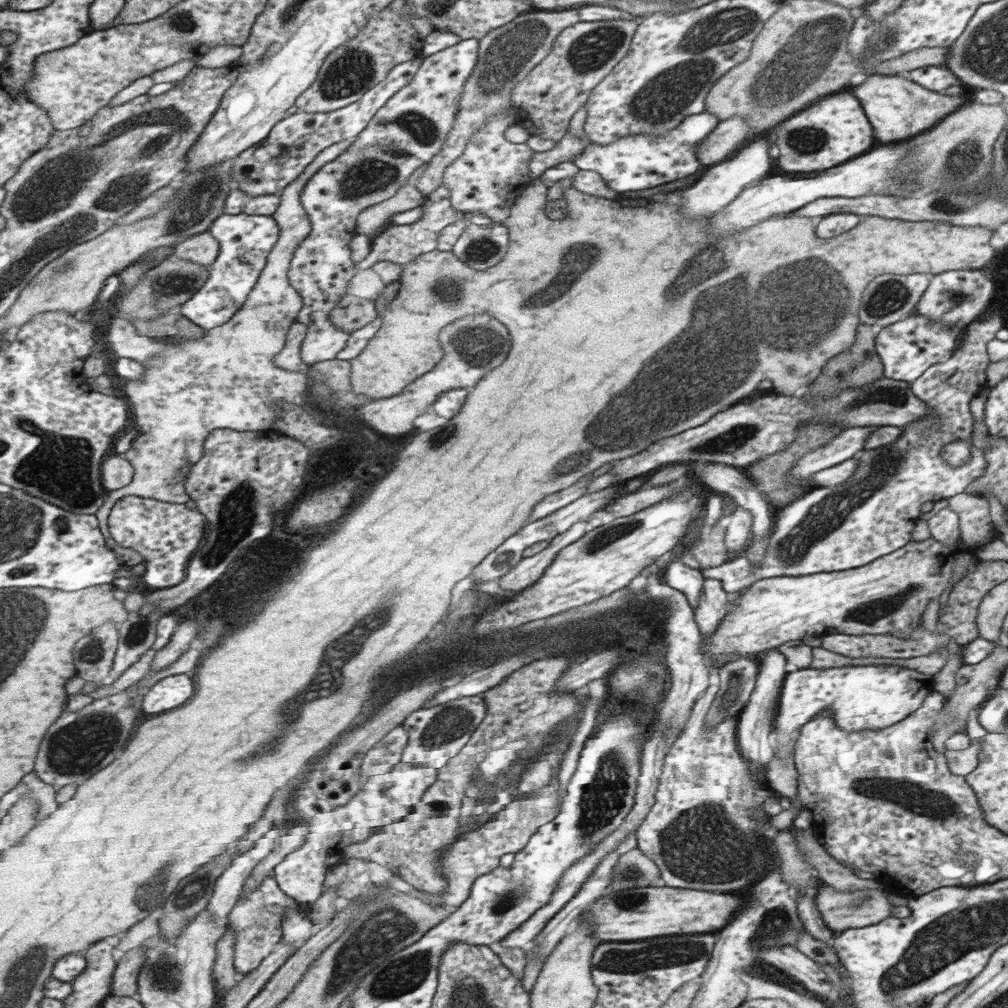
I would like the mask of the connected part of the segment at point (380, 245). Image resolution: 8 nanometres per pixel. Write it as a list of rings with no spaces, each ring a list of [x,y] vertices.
[[[441,186],[437,190],[433,190],[429,196],[425,196],[425,202],[421,206],[423,206],[423,218],[417,220],[417,224],[411,224],[411,226],[389,224],[379,236],[375,236],[371,240],[371,252],[367,254],[367,258],[363,258],[359,264],[355,264],[359,272],[365,270],[365,268],[371,268],[375,262],[393,262],[393,264],[399,264],[399,266],[411,264],[417,256],[433,252],[437,248],[437,236],[445,226],[449,226],[455,220],[465,220],[467,222],[467,218],[469,218],[469,214],[459,214],[451,206],[449,192]]]

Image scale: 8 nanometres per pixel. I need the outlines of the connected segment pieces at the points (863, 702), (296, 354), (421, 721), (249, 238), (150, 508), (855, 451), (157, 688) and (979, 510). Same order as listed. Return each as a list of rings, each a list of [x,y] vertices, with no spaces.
[[[859,664],[829,670],[799,670],[787,672],[785,684],[777,698],[777,718],[775,718],[775,744],[781,758],[793,758],[793,748],[789,750],[793,732],[805,726],[821,710],[829,708],[835,712],[837,726],[843,730],[881,730],[891,724],[905,720],[911,712],[921,708],[927,698],[927,674],[913,672],[901,666],[881,666],[881,664]]]
[[[303,322],[293,324],[293,328],[291,328],[291,332],[287,336],[287,346],[281,352],[281,356],[277,356],[277,364],[281,368],[299,370],[299,372],[309,374],[311,366],[303,358],[303,344],[305,344],[307,336],[309,336],[309,324],[303,324]]]
[[[469,696],[469,698],[455,698],[449,702],[439,702],[429,708],[421,708],[411,712],[401,728],[407,730],[409,742],[401,754],[401,762],[415,764],[415,766],[427,766],[439,770],[447,764],[449,758],[457,756],[457,752],[465,746],[469,736],[477,730],[477,726],[485,720],[485,704],[481,696]]]
[[[225,214],[215,220],[213,228],[209,230],[221,242],[221,256],[213,264],[209,282],[195,294],[187,304],[179,306],[179,312],[203,326],[205,330],[221,328],[229,324],[235,314],[245,308],[249,296],[253,294],[255,286],[259,284],[263,270],[269,264],[269,256],[281,240],[281,226],[273,216],[251,216],[251,214]]]
[[[129,496],[117,502],[111,514],[111,536],[125,548],[141,552],[147,560],[145,584],[155,588],[171,588],[187,578],[189,560],[201,548],[207,532],[207,516],[197,508],[189,510],[185,504],[161,502],[151,498]]]
[[[847,428],[847,430],[843,430],[843,436],[839,436],[831,444],[825,444],[817,450],[805,454],[803,458],[799,458],[797,464],[791,468],[791,474],[795,478],[809,478],[819,470],[837,466],[849,458],[863,454],[863,446],[865,446],[867,438],[871,436],[871,432],[875,432],[875,430],[877,428]]]
[[[193,674],[169,676],[159,684],[155,684],[149,690],[149,694],[143,698],[143,712],[159,714],[159,712],[179,708],[185,702],[189,702],[195,692],[197,692],[197,686],[195,686]]]
[[[957,494],[947,500],[947,508],[957,512],[961,540],[967,546],[985,546],[993,540],[993,526],[989,520],[989,502],[975,494]]]

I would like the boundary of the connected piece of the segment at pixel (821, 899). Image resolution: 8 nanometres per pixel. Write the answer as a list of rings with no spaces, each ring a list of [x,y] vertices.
[[[821,886],[815,896],[817,910],[829,928],[829,932],[839,934],[849,928],[865,928],[871,924],[881,924],[881,920],[889,920],[893,906],[887,900],[887,892],[883,888],[879,890],[855,890],[855,892],[835,892],[829,886]]]

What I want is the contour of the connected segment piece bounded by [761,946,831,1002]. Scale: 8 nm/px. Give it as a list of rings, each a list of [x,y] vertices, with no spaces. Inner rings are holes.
[[[789,946],[761,950],[761,960],[763,964],[769,964],[777,968],[781,974],[789,976],[795,984],[803,986],[807,994],[815,998],[819,996],[821,1002],[829,998],[831,984],[827,980],[827,972],[821,972],[817,964],[811,958],[807,958],[805,954],[801,954],[799,950],[789,948]]]

